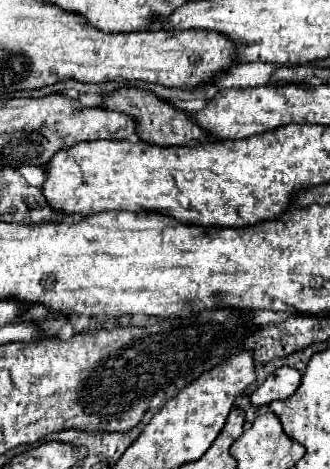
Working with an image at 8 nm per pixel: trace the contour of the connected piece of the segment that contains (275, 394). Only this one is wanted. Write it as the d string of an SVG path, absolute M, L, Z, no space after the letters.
M282 366L274 374L270 374L262 386L258 386L250 394L250 402L254 406L268 406L274 400L286 400L298 390L300 380L302 376L298 370Z

